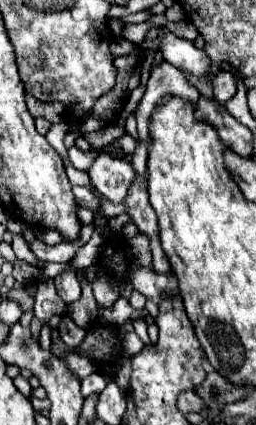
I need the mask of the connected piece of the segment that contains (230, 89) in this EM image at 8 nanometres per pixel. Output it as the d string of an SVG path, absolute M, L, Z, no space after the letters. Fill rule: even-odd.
M222 71L218 73L218 77L214 79L214 99L216 103L226 103L228 99L232 99L236 93L236 83L232 79L232 73Z

